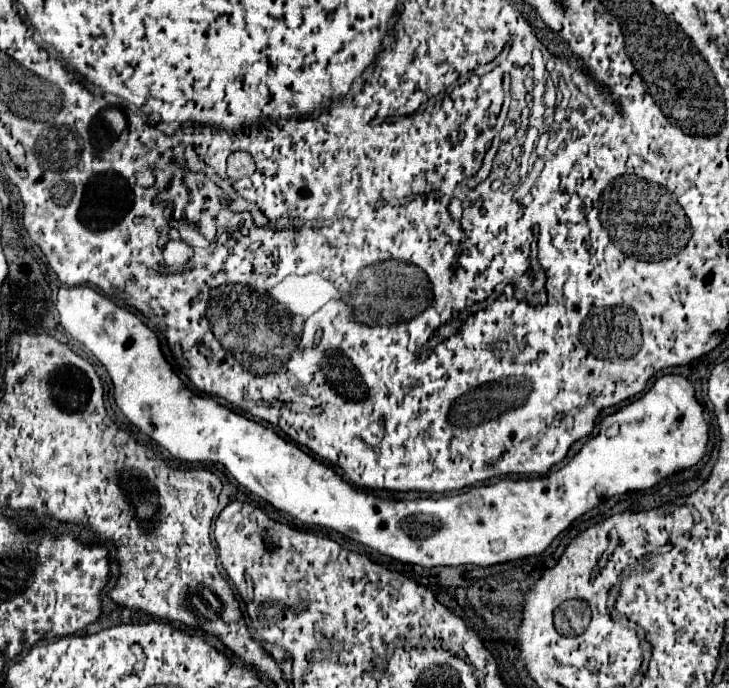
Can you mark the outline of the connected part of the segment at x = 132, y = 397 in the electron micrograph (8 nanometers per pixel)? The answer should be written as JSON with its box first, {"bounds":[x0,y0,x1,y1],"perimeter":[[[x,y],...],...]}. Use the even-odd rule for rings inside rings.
{"bounds":[56,286,708,568],"perimeter":[[[60,286],[56,310],[60,314],[60,324],[64,326],[64,330],[74,340],[84,344],[106,366],[114,384],[114,400],[122,414],[136,428],[140,428],[162,448],[166,448],[172,456],[188,462],[220,462],[244,488],[264,498],[278,510],[298,518],[300,522],[336,530],[364,546],[370,546],[384,556],[396,558],[406,564],[418,564],[424,568],[460,564],[494,566],[500,562],[540,554],[562,530],[572,524],[572,520],[592,510],[602,496],[624,494],[628,490],[646,490],[672,472],[696,466],[708,442],[708,422],[704,418],[702,406],[696,402],[694,386],[684,376],[664,374],[652,384],[646,394],[636,398],[634,404],[626,404],[614,414],[604,416],[600,420],[600,432],[592,436],[592,440],[586,440],[580,452],[566,466],[556,472],[550,472],[540,480],[504,478],[494,484],[476,486],[470,492],[442,496],[438,500],[376,500],[344,482],[338,474],[334,474],[330,466],[310,458],[306,452],[280,438],[274,430],[246,418],[242,413],[216,404],[208,396],[194,396],[188,388],[182,386],[178,376],[164,360],[156,334],[140,318],[116,306],[96,288]]]}

